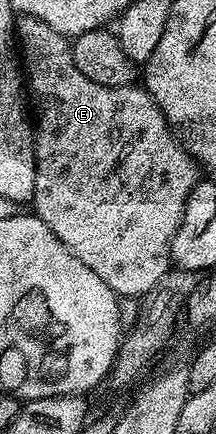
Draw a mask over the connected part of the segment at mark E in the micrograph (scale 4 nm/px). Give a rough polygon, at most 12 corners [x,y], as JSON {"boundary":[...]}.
{"boundary":[[19,17],[37,214],[104,284],[169,274],[200,167],[138,84]]}

